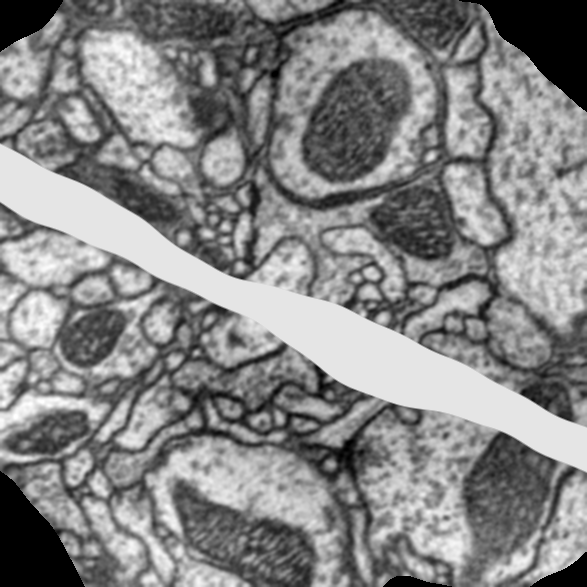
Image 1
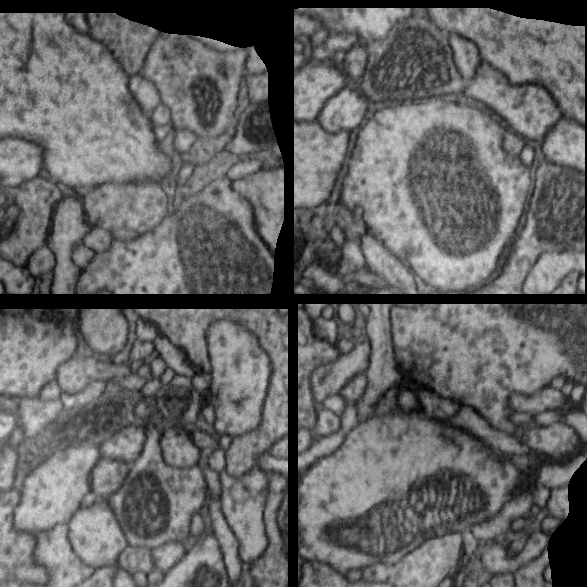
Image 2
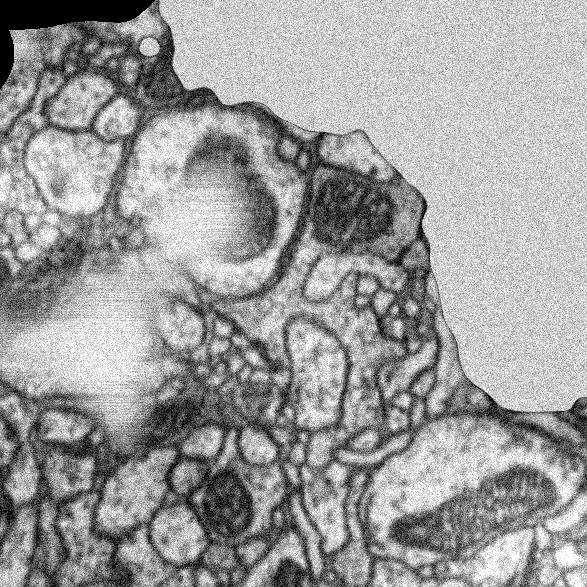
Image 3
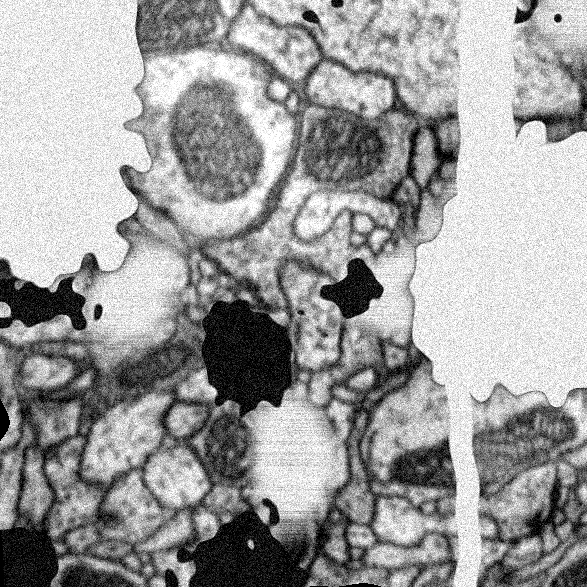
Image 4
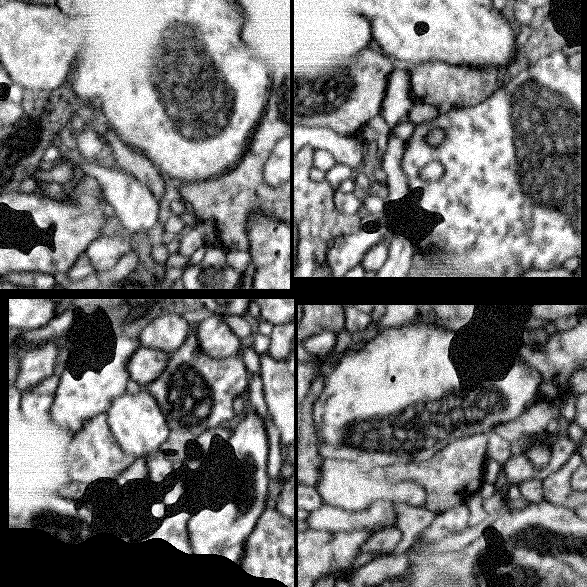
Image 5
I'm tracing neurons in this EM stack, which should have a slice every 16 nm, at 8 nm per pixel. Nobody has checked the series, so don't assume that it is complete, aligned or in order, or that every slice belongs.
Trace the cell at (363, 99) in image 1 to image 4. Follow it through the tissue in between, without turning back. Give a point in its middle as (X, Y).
(213, 171)

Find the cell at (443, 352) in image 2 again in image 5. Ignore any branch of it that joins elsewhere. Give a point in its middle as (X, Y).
(506, 205)

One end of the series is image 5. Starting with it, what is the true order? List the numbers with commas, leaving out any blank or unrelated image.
5, 4, 3, 2, 1

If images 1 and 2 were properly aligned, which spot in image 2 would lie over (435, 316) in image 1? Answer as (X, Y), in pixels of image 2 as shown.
(66, 267)

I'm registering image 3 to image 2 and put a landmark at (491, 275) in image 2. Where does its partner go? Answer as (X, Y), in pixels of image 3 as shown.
(270, 279)

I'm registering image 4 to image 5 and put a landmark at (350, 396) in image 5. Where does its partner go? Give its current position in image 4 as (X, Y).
(394, 431)

